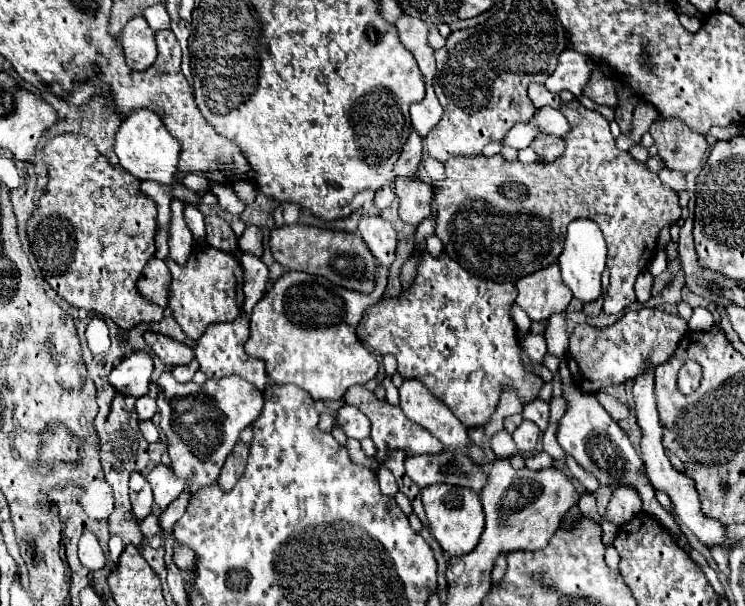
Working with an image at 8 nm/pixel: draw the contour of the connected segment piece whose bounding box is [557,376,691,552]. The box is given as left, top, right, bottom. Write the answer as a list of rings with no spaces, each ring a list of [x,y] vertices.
[[[571,376],[567,378],[567,382],[561,378],[561,382],[563,382],[563,398],[567,400],[567,410],[559,418],[559,424],[557,424],[557,442],[565,450],[565,454],[573,456],[581,468],[593,472],[603,484],[619,484],[623,480],[633,484],[635,480],[639,480],[637,492],[639,492],[639,496],[643,500],[643,510],[649,512],[651,516],[655,516],[657,520],[661,520],[661,524],[669,530],[673,540],[679,546],[683,546],[683,550],[691,552],[691,546],[689,546],[687,538],[683,536],[683,532],[679,530],[675,518],[671,518],[669,512],[663,506],[659,506],[659,502],[655,500],[653,486],[647,482],[647,478],[643,478],[639,474],[643,462],[637,456],[637,452],[633,450],[627,434],[617,426],[617,422],[609,416],[609,412],[599,404],[599,400],[593,394],[585,394],[577,386],[573,386]]]

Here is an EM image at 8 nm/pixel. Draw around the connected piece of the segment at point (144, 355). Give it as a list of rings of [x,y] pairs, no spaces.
[[[135,350],[125,356],[119,366],[115,366],[109,374],[109,382],[117,392],[129,394],[133,398],[145,396],[153,372],[153,358],[145,350]]]

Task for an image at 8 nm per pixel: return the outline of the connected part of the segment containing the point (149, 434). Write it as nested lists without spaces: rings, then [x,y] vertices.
[[[143,420],[139,424],[139,428],[141,428],[141,432],[143,432],[147,442],[157,442],[159,440],[159,432],[157,432],[157,428],[155,428],[155,424],[151,420]]]

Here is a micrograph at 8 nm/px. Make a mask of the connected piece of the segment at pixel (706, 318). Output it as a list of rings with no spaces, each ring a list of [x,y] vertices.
[[[695,308],[693,316],[689,318],[687,324],[689,324],[689,330],[695,332],[695,330],[707,330],[707,328],[711,328],[715,324],[715,320],[713,320],[713,316],[711,316],[711,312],[707,308]]]

